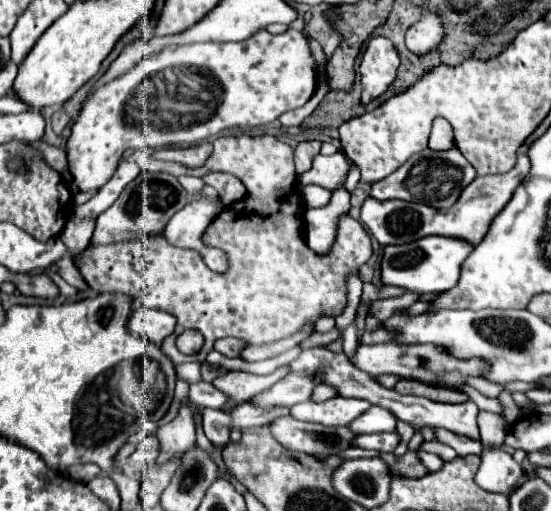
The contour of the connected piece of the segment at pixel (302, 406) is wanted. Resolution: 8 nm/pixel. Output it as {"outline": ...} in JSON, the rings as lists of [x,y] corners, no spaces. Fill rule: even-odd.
{"outline":[[[335,397],[327,399],[323,403],[299,403],[289,409],[291,417],[299,421],[311,421],[311,423],[321,423],[329,427],[343,427],[349,425],[355,417],[365,413],[371,407],[371,403],[363,399],[345,399],[345,397]]]}

